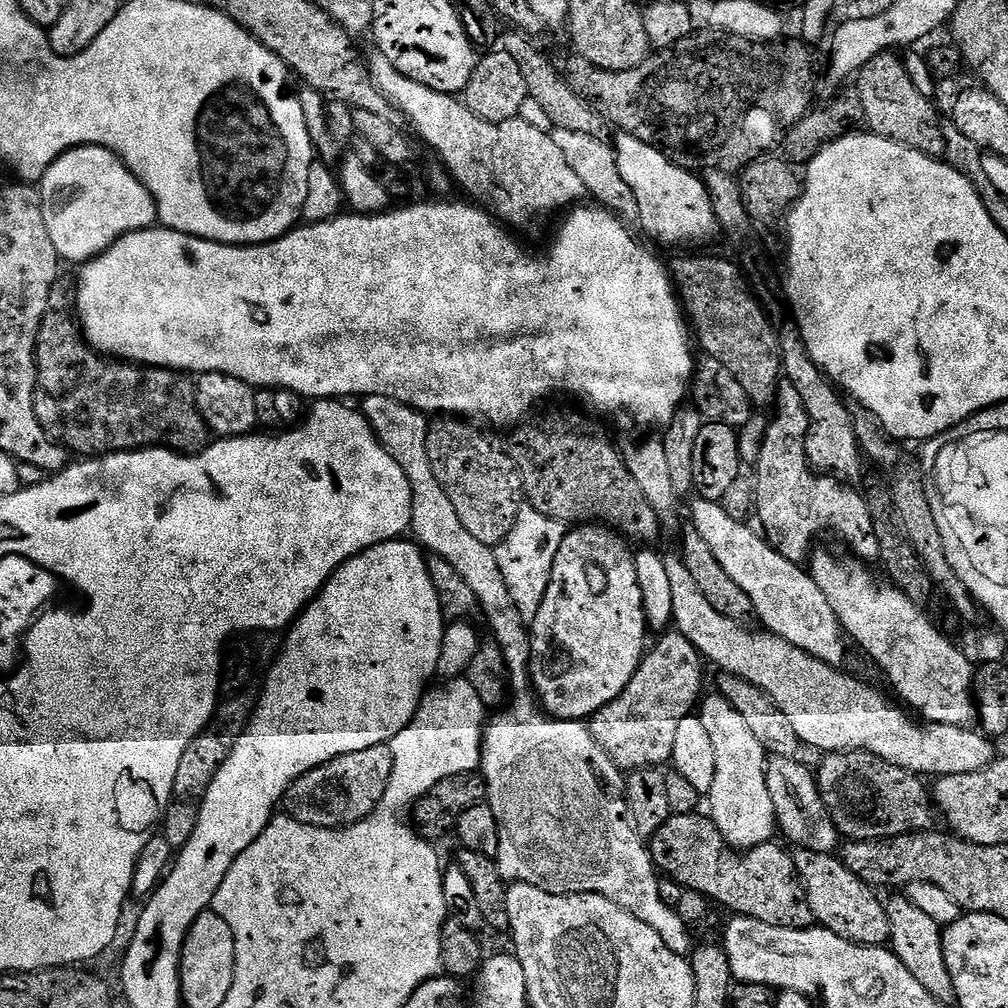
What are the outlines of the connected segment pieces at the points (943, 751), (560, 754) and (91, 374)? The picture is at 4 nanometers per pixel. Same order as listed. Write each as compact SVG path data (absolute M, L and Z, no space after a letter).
M664 556L666 577L670 581L670 595L674 602L672 624L675 631L682 633L696 649L701 657L712 664L717 664L721 673L729 676L741 676L756 688L760 688L780 708L786 718L790 718L790 726L794 726L794 734L798 734L801 745L817 748L820 754L829 752L869 752L892 766L902 766L902 770L915 772L921 778L939 778L950 774L966 774L967 772L980 772L990 766L997 759L998 751L991 739L983 731L965 726L950 726L949 724L930 724L904 714L905 709L899 703L891 704L882 693L852 676L840 672L839 667L822 662L814 658L806 650L786 642L786 638L776 636L767 630L751 632L739 620L726 618L726 614L718 614L714 606L698 590L694 578L690 578L690 570L684 560L679 556Z
M382 394L363 397L362 411L368 419L368 425L374 430L378 442L402 466L406 482L410 482L412 491L412 527L411 535L421 549L427 550L438 558L446 558L454 570L474 590L479 611L488 619L491 639L501 648L507 672L507 699L496 717L489 719L484 726L484 737L480 743L479 773L484 777L486 803L494 810L498 822L498 854L494 857L498 870L505 882L529 884L538 890L546 890L559 896L574 894L598 894L634 914L674 954L687 957L693 951L689 925L682 922L675 907L667 905L659 897L661 877L652 863L652 853L645 837L639 836L632 825L632 815L628 799L624 793L626 776L616 767L613 760L598 746L591 727L579 720L557 720L549 716L540 706L540 700L532 688L530 678L530 638L532 637L526 618L518 614L514 598L510 598L510 589L506 587L506 578L498 570L498 558L489 545L478 542L466 526L458 519L454 511L454 502L446 498L446 490L434 478L434 466L430 466L430 454L426 450L429 417L425 413L411 408L408 404Z
M53 288L48 299L51 310L40 319L40 329L36 335L38 384L49 393L40 390L33 395L32 412L43 426L44 433L50 438L60 438L65 428L71 451L81 452L79 455L84 458L111 456L113 452L136 452L140 448L170 448L181 454L204 451L210 443L210 433L196 405L195 383L175 368L150 368L98 355L96 349L85 340L79 323L69 311L70 300L64 297L62 288Z

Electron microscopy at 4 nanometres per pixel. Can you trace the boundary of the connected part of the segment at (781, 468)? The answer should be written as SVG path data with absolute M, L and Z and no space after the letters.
M780 384L774 412L776 417L767 421L760 453L754 463L754 516L757 521L760 519L758 528L764 539L774 550L778 550L778 554L782 554L782 558L803 565L813 551L812 543L823 532L833 532L848 543L847 551L853 557L864 562L879 561L878 534L874 534L874 522L870 518L867 499L852 489L855 487L833 477L817 474L808 466L808 415L802 402L802 394L798 394L792 384Z

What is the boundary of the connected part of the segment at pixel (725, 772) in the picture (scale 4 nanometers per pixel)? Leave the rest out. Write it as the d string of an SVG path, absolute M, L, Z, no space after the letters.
M719 694L705 695L698 704L698 715L702 726L710 734L714 746L714 786L706 793L707 811L718 826L722 838L733 848L747 850L759 844L769 843L772 835L777 835L774 802L770 802L770 790L766 790L766 770L764 762L766 749L754 738L750 726L742 719L742 714L726 702Z

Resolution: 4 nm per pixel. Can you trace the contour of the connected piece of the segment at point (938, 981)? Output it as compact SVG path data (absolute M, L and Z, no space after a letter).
M892 894L887 897L886 907L890 918L890 934L888 939L893 954L934 994L934 998L948 1002L955 997L954 982L950 978L950 970L946 970L946 954L944 953L944 934L942 926L930 918L930 914L922 914L914 902L910 902L907 895Z

